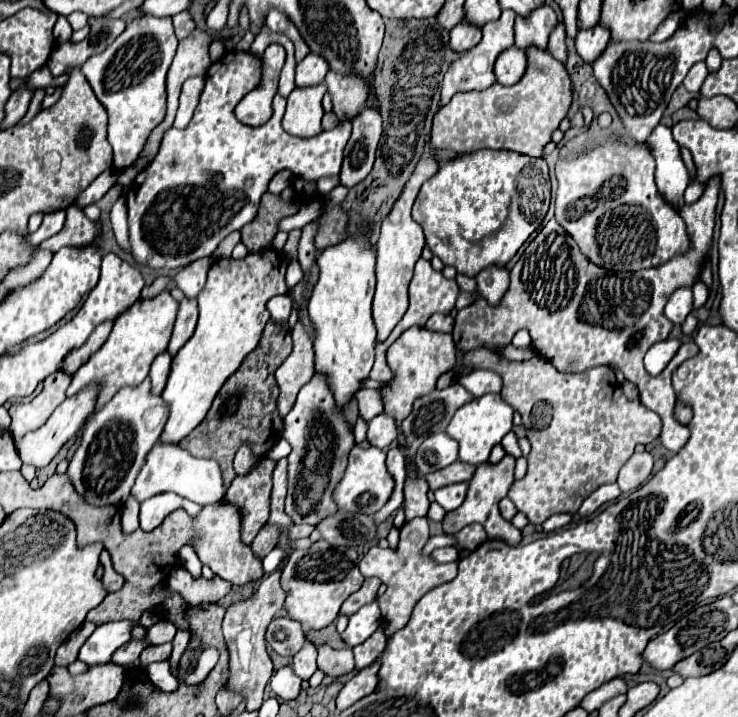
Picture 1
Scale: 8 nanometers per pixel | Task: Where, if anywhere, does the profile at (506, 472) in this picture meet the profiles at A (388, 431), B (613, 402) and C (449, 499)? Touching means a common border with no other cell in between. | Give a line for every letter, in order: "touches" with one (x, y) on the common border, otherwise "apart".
A: apart
B: touches (508, 488)
C: touches (462, 502)

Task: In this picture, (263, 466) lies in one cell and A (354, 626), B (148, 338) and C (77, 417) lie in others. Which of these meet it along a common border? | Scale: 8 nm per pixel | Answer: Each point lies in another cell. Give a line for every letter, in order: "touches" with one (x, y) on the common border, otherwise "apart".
A: apart
B: apart
C: apart

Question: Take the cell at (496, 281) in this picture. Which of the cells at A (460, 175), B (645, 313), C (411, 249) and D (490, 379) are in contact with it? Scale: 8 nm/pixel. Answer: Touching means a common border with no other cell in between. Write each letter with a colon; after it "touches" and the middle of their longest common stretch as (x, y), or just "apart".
A: touches (487, 267)
B: touches (501, 297)
C: apart
D: apart

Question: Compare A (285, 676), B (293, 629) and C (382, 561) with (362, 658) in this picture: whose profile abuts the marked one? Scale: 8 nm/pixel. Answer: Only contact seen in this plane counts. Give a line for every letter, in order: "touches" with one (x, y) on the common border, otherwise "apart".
A: apart
B: apart
C: touches (385, 628)

